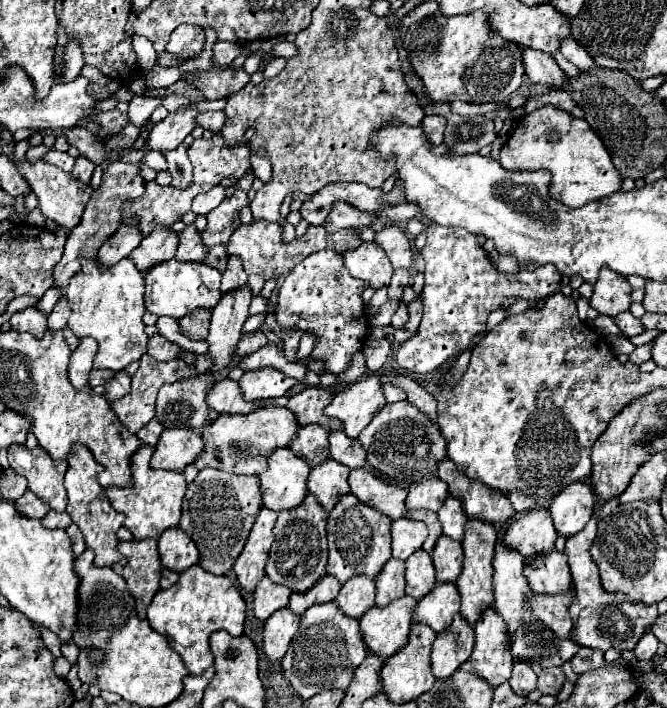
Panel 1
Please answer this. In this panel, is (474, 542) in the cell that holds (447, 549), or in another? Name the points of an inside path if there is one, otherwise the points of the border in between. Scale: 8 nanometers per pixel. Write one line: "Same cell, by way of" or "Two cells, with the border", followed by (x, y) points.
Two cells, with the border (456, 584), (457, 579), (461, 574), (464, 561), (462, 542)

